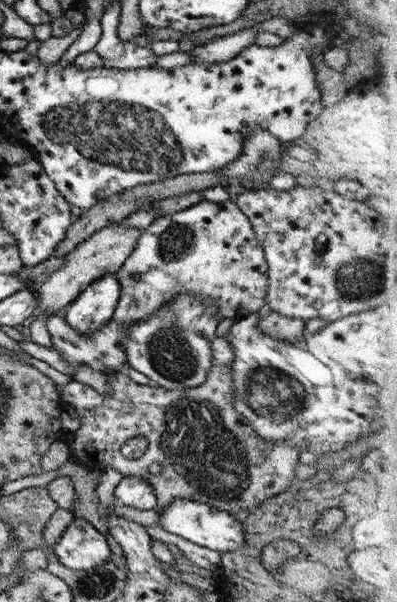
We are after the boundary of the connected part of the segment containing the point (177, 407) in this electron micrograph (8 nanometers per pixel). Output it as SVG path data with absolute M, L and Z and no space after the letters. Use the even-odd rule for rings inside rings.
M212 365L210 370L207 372L204 382L198 386L193 386L185 389L174 389L166 390L162 387L157 387L156 385L142 386L136 384L129 371L123 370L121 372L108 372L106 373L107 381L110 387L103 396L103 401L100 406L96 408L91 408L90 410L76 409L76 413L80 418L80 426L77 430L72 432L66 442L72 460L77 464L82 464L91 469L101 470L103 465L108 465L117 470L121 476L132 476L132 478L144 479L144 482L150 486L155 495L155 500L157 503L157 508L166 507L170 503L178 501L178 499L192 500L194 502L200 502L201 504L225 511L230 515L238 513L240 510L246 510L250 514L258 506L264 504L266 500L274 498L276 494L282 494L288 490L292 482L295 481L294 476L294 466L298 463L297 455L299 453L298 449L291 446L286 446L284 443L271 443L266 439L260 438L252 429L251 426L247 424L247 418L242 416L239 412L233 409L233 398L231 396L232 386L231 386L231 366L228 365ZM132 436L142 436L146 438L146 450L144 453L136 459L128 459L122 456L120 453L120 446L132 438Z

